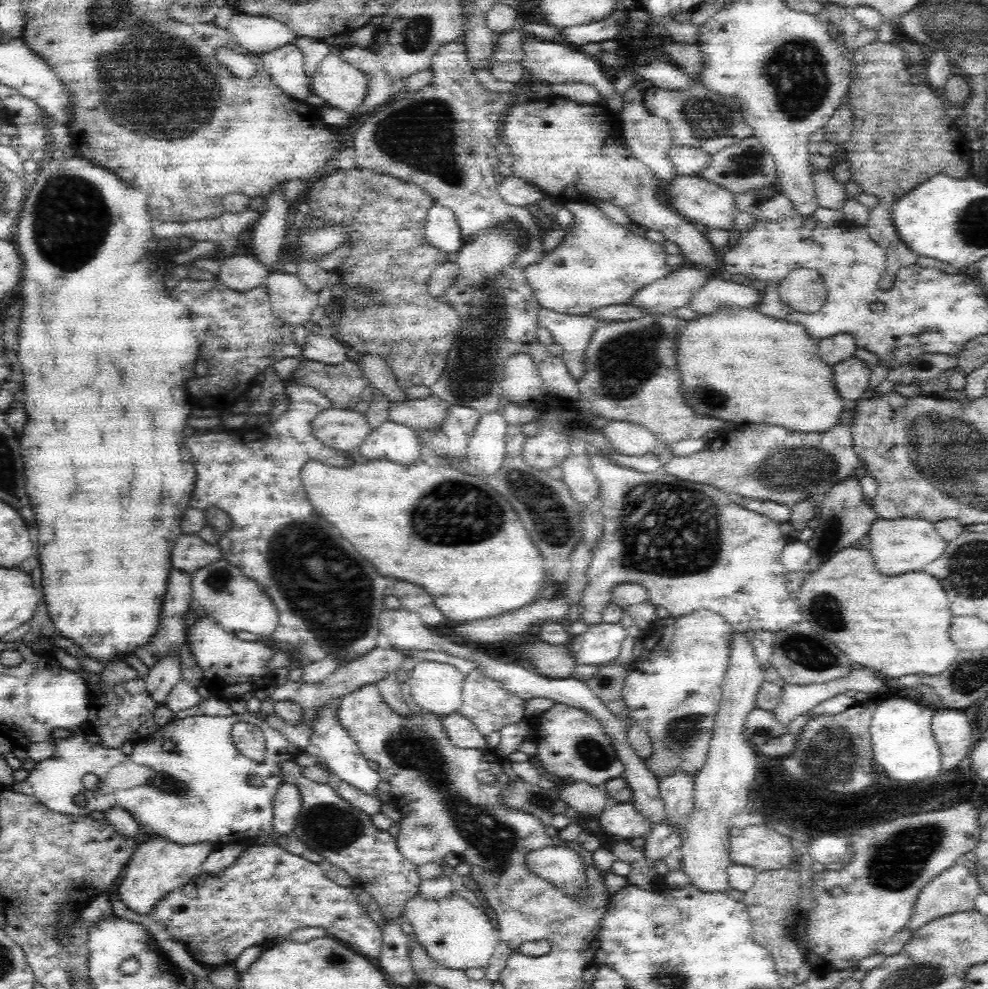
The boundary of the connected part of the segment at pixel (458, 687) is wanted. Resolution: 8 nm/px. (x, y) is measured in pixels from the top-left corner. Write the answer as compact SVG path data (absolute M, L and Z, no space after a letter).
M418 660L407 683L418 708L436 717L458 713L462 704L465 674L456 666Z

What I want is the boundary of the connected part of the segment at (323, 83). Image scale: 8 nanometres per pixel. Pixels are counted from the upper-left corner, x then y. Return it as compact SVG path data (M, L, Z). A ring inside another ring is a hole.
M339 48L332 50L317 66L314 76L310 78L311 93L324 100L324 104L344 112L354 112L362 105L368 92L368 78L356 66L341 58Z

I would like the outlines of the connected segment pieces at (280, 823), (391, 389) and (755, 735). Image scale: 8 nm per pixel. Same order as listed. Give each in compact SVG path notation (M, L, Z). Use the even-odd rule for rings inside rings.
M284 782L281 787L279 805L272 810L274 833L292 834L294 822L300 814L302 796L296 785Z
M364 353L358 361L362 372L376 389L388 397L389 403L401 403L406 398L403 388L399 386L388 363L380 355Z
M756 707L748 713L743 735L754 746L786 733L786 725L780 724L773 711Z

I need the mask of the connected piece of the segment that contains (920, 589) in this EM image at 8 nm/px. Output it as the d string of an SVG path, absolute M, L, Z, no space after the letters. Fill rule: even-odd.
M861 546L844 548L841 549L840 552L836 552L830 560L826 560L825 564L820 565L816 569L816 572L807 574L801 588L796 591L794 595L800 605L803 621L807 622L816 632L825 636L833 646L836 646L844 653L851 664L860 664L863 667L880 672L880 674L886 674L886 676L890 676L890 678L898 678L898 676L902 676L902 674L904 674L904 676L910 676L910 674L912 674L912 676L923 674L935 675L944 672L944 670L956 660L956 646L954 642L950 640L950 636L948 636L948 628L951 627L950 624L952 624L953 621L952 612L950 612L950 600L946 598L946 592L942 590L940 582L938 582L934 576L926 574L925 571L906 572L900 574L900 576L882 576L882 574L874 568L872 556L867 548Z

